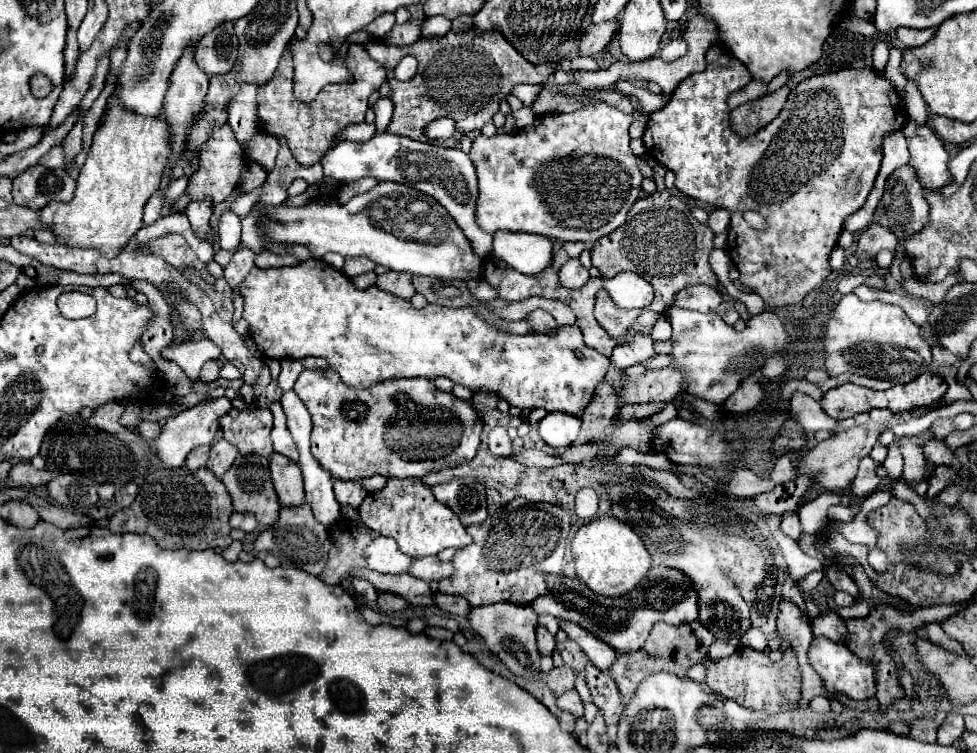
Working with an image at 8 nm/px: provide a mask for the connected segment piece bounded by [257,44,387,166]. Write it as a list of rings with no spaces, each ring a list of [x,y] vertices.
[[[361,44],[349,46],[347,68],[351,68],[351,74],[353,74],[351,82],[325,86],[317,94],[315,102],[303,104],[293,98],[293,80],[291,80],[293,78],[293,60],[291,60],[291,52],[285,50],[273,78],[267,84],[259,86],[259,90],[257,90],[259,124],[271,136],[285,136],[287,146],[291,148],[297,162],[303,166],[313,166],[321,160],[321,156],[331,148],[335,132],[339,132],[341,128],[345,128],[349,124],[357,124],[357,122],[365,120],[369,96],[375,90],[379,90],[379,86],[387,80],[387,70],[379,62],[371,60],[371,56],[367,54],[367,50]]]

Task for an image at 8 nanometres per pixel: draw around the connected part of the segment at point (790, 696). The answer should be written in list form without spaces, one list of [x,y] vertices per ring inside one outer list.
[[[739,648],[735,654],[721,660],[705,656],[701,664],[707,670],[705,676],[707,686],[715,694],[731,698],[743,708],[777,714],[783,710],[795,710],[797,700],[801,698],[801,670],[793,650],[787,650],[779,662],[773,662],[767,652],[759,652],[753,648]]]

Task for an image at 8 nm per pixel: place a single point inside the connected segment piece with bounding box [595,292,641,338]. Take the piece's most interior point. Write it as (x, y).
(617, 322)

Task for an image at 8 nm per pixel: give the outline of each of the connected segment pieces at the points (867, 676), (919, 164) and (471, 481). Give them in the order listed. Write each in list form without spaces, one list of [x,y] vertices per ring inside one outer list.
[[[817,636],[809,648],[809,660],[813,670],[821,676],[827,692],[845,694],[853,700],[865,700],[875,696],[875,666],[869,660],[857,658],[845,644],[837,644],[825,636]]]
[[[909,120],[903,128],[903,136],[909,142],[909,164],[919,184],[927,190],[941,190],[947,186],[953,180],[947,170],[949,154],[935,132],[929,126],[919,126]]]
[[[453,478],[451,482],[437,484],[431,490],[439,502],[449,504],[463,526],[485,522],[489,516],[485,486],[477,478]]]

